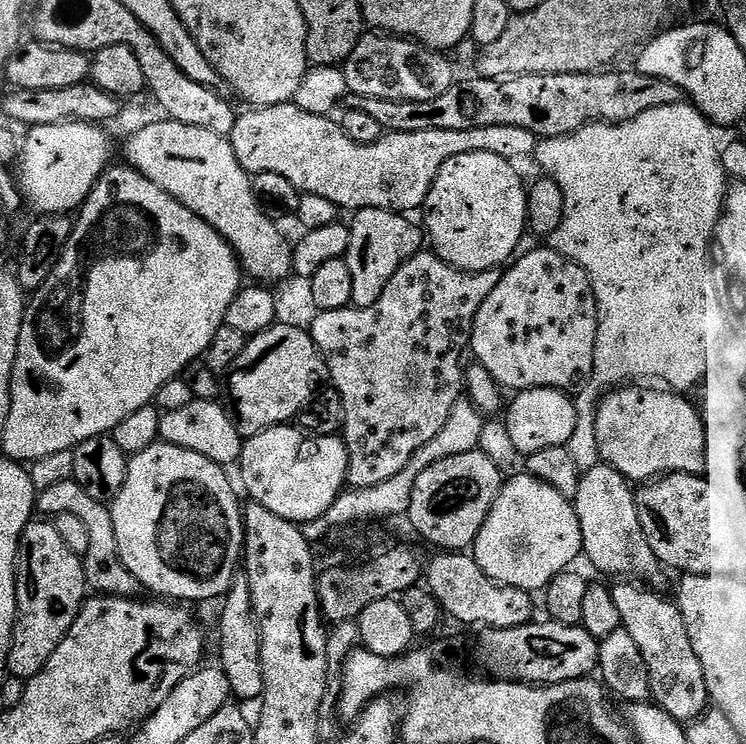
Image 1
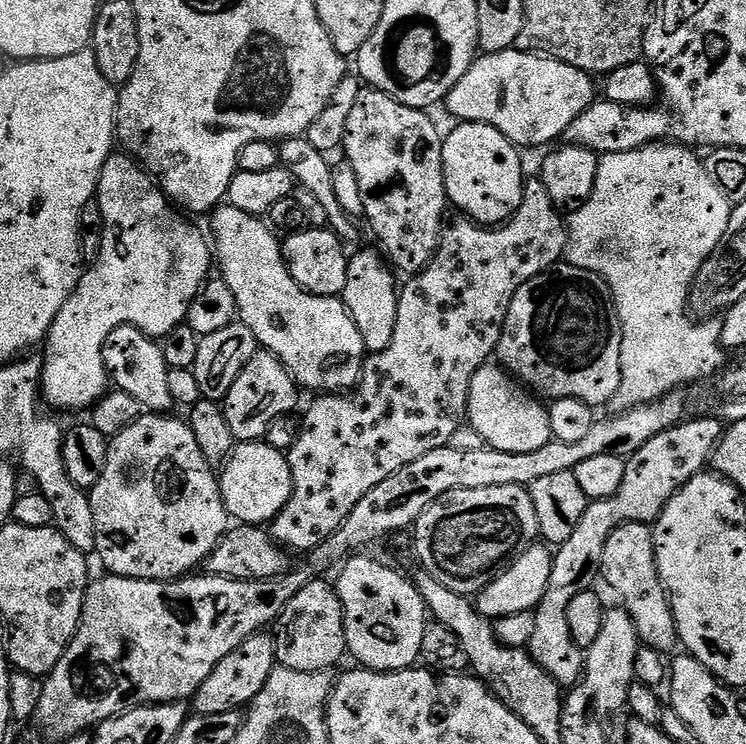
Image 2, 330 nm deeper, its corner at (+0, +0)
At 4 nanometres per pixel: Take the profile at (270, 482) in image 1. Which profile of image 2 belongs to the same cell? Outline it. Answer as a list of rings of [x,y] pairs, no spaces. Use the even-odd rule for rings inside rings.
[[[266,442],[237,443],[218,479],[229,517],[244,526],[267,525],[284,509],[292,493],[292,471],[287,455]]]

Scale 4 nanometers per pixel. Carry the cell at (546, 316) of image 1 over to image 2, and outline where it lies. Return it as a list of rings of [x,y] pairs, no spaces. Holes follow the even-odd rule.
[[[567,262],[538,274],[514,294],[495,355],[521,385],[541,397],[578,398],[593,406],[611,405],[622,378],[622,330],[610,286],[598,274]]]

